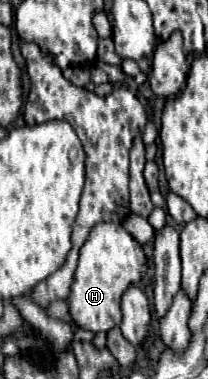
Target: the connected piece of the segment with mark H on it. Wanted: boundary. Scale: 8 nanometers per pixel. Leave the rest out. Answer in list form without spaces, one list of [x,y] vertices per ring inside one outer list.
[[[118,222],[98,224],[90,230],[86,242],[82,244],[78,266],[74,272],[74,286],[70,286],[68,310],[72,322],[94,334],[108,332],[120,324],[120,298],[130,284],[136,284],[146,272],[146,256],[142,246],[122,228]]]

